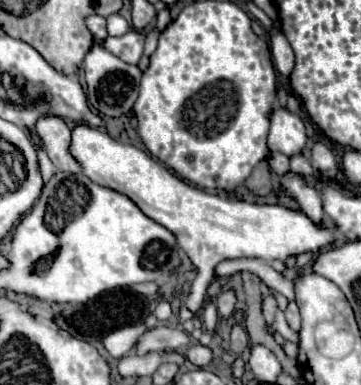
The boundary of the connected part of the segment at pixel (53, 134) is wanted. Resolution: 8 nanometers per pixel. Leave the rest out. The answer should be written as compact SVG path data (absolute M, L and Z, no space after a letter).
M41 117L37 121L37 135L43 141L43 147L53 161L53 165L59 171L69 171L69 173L79 173L81 163L69 155L69 143L71 143L71 129L61 117Z

